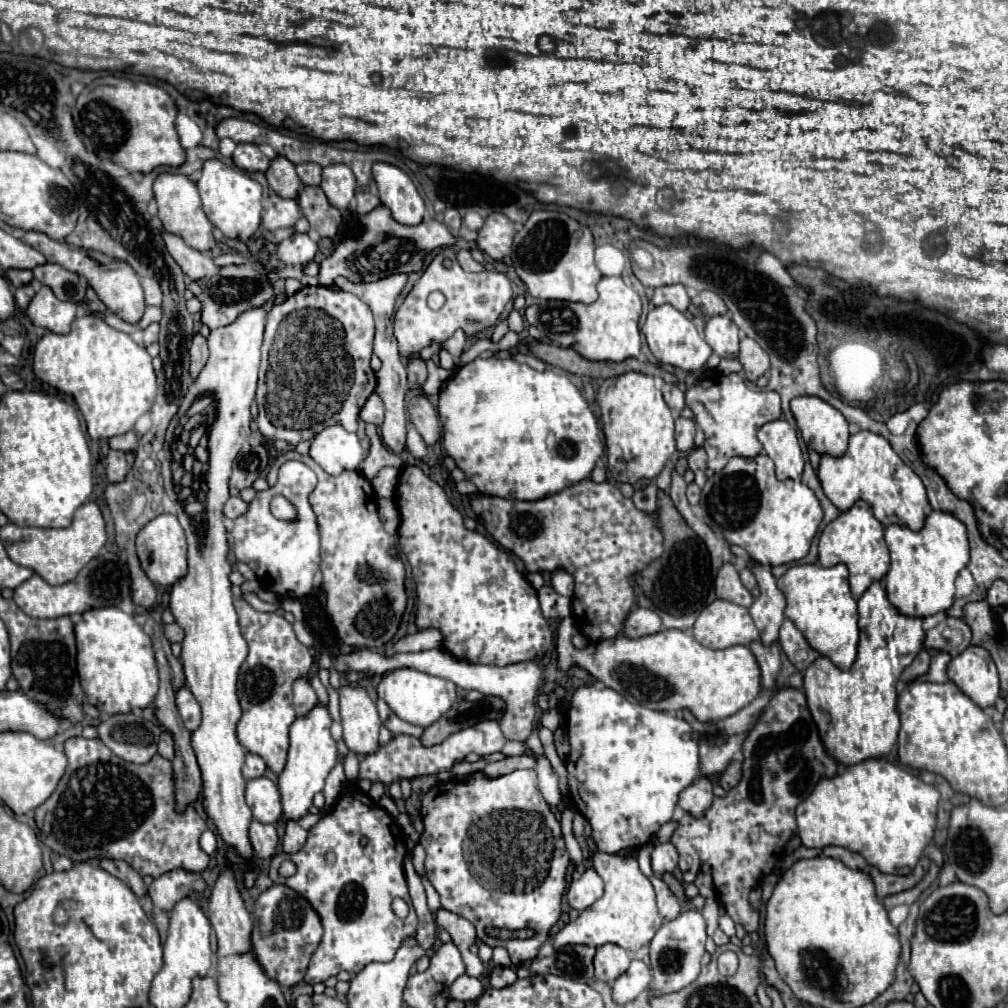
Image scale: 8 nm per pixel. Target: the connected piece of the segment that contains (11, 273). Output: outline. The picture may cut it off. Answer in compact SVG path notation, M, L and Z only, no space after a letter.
M6 270L6 278L18 288L18 286L24 286L24 284L30 284L34 280L32 272L30 270Z

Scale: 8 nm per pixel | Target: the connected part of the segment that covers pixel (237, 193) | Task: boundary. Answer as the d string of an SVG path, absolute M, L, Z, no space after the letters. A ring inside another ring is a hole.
M206 160L202 168L202 178L196 182L196 186L200 192L204 214L226 238L238 238L246 242L254 236L260 226L262 214L262 186L254 178L250 178L244 170L234 170L226 166L220 160Z

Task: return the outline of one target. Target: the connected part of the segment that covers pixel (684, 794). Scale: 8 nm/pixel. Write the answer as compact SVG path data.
M698 778L696 782L692 782L688 788L684 788L680 792L680 806L686 814L694 816L694 818L702 818L704 812L710 808L712 804L712 784L708 778Z

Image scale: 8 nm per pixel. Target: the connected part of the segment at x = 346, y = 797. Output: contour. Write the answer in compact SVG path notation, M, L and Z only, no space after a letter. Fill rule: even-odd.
M346 782L346 788L342 790L342 794L340 794L340 798L338 798L338 802L332 806L332 810L326 814L326 816L322 816L310 830L308 830L308 838L306 838L306 844L304 844L304 848L300 850L300 852L296 852L296 854L278 854L278 856L274 856L272 858L272 864L270 864L270 878L272 878L272 882L274 884L286 884L286 886L290 886L292 890L296 890L296 892L300 892L314 908L316 908L316 912L320 914L320 918L322 918L322 926L324 926L324 936L322 936L322 942L320 942L320 946L318 946L318 950L314 952L314 956L312 956L312 960L310 960L310 966L308 966L308 972L306 972L306 976L304 976L304 980L308 982L308 984L316 984L316 982L326 982L326 978L330 978L330 976L336 976L338 972L342 972L342 970L346 970L346 972L350 972L350 974L358 974L366 964L370 964L370 962L390 962L392 958L394 958L394 954L396 954L396 948L400 946L400 942L404 940L404 936L414 936L416 934L416 926L418 926L418 920L416 920L416 912L414 912L414 908L412 908L412 904L410 904L410 896L408 896L408 886L406 886L406 876L404 876L404 868L402 868L402 860L404 860L404 856L406 856L406 846L404 846L404 842L402 842L402 838L394 832L396 828L400 828L396 822L394 822L394 818L378 804L378 802L374 802L368 794L364 794L360 788L356 788L356 784L354 782ZM362 836L366 836L368 838L368 844L366 846L362 846L360 844L360 838ZM284 860L290 860L290 862L294 862L296 864L296 874L294 876L288 876L288 878L282 878L280 874L278 874L278 868L280 868L280 864L284 862ZM396 896L400 896L400 898L404 898L406 902L408 902L408 906L410 906L410 914L404 918L404 920L400 920L400 918L396 918L394 916L394 912L392 912L392 900L396 898Z

